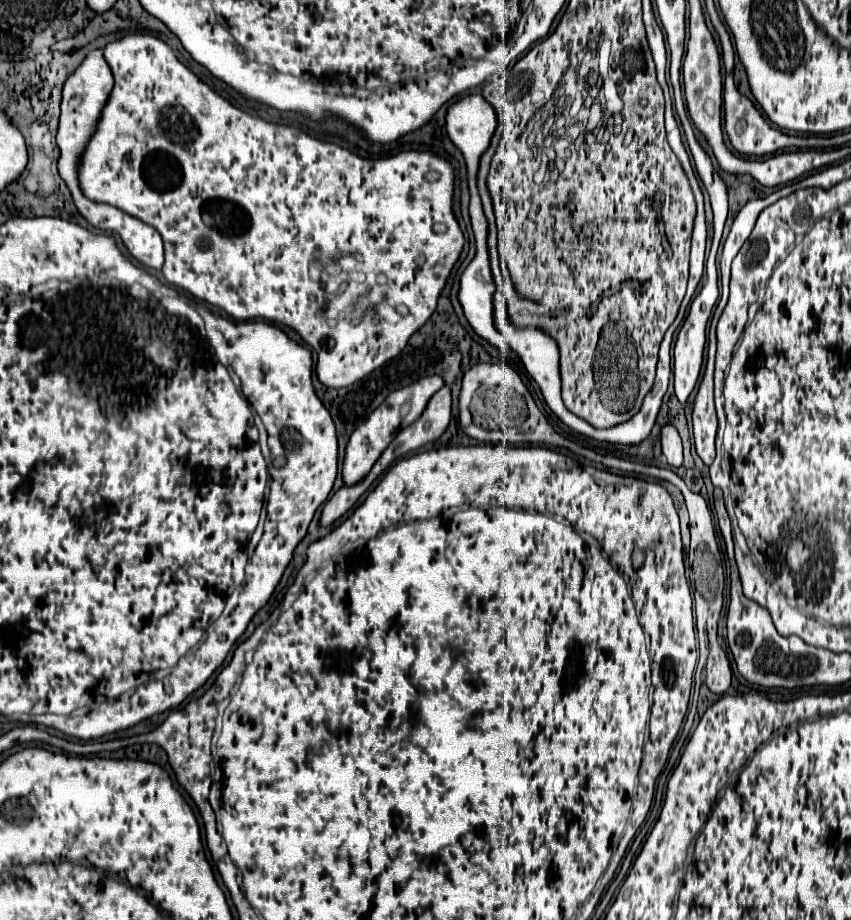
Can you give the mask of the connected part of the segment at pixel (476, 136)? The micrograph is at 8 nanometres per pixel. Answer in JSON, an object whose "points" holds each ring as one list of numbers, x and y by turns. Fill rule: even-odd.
{"points":[[480,93,466,95,450,105,446,133,456,147,464,147,464,151,486,151,494,131,496,111]]}

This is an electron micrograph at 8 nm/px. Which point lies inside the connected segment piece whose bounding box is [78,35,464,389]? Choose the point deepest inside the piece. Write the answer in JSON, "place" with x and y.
{"place":[230,178]}

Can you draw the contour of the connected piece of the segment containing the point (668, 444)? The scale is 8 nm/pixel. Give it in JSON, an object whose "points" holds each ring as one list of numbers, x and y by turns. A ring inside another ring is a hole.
{"points":[[672,425,662,429,662,453,670,467,682,467,682,441]]}

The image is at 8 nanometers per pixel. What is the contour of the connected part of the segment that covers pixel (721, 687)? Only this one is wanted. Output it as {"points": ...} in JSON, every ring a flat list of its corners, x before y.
{"points":[[710,643,710,653,708,653,706,667,704,667,704,677,706,677,704,683,708,685,708,689,712,693,722,695,730,687,730,679,732,679,730,659,718,643]]}

